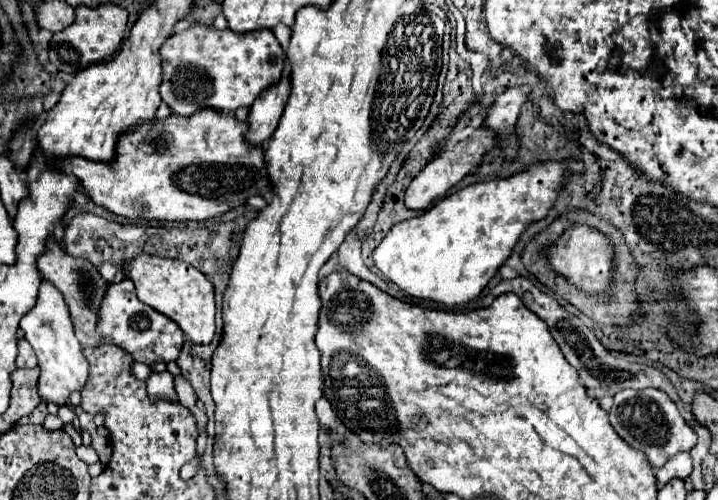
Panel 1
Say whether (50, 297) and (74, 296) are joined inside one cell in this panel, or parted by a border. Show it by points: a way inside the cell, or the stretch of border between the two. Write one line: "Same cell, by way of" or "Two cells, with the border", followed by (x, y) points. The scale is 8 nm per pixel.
Two cells, with the border (44, 280), (51, 282), (61, 292), (62, 298), (69, 308), (75, 335), (83, 347)

